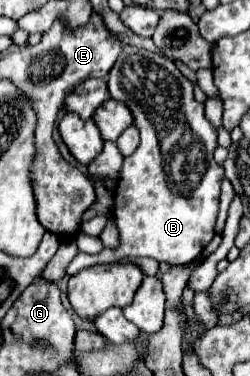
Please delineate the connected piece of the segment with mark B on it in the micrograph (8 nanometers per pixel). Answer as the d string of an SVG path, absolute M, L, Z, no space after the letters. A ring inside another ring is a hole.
M123 46L109 72L109 92L115 100L129 106L141 134L139 148L123 160L115 192L113 218L119 228L121 246L117 250L105 248L95 256L79 252L71 260L66 274L73 276L83 268L111 264L125 256L151 256L175 266L187 264L195 260L215 236L221 182L225 178L223 168L213 160L213 152L219 146L217 130L205 118L205 104L193 98L193 84L177 70L173 60L159 54ZM151 120L173 122L173 132L179 132L179 140L167 150L165 162Z

